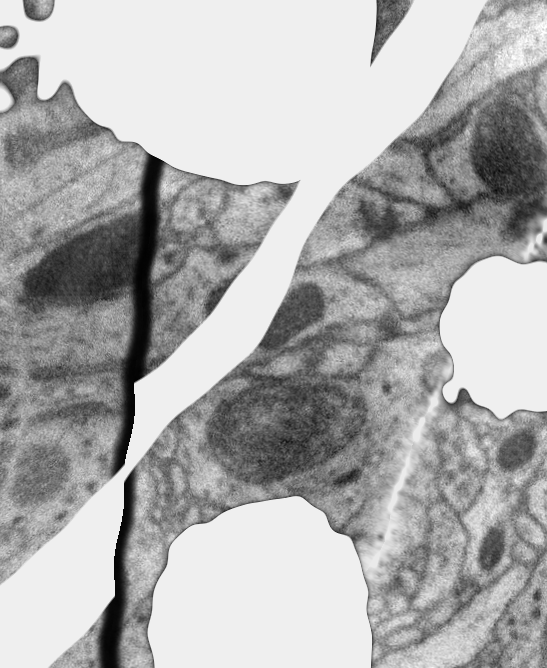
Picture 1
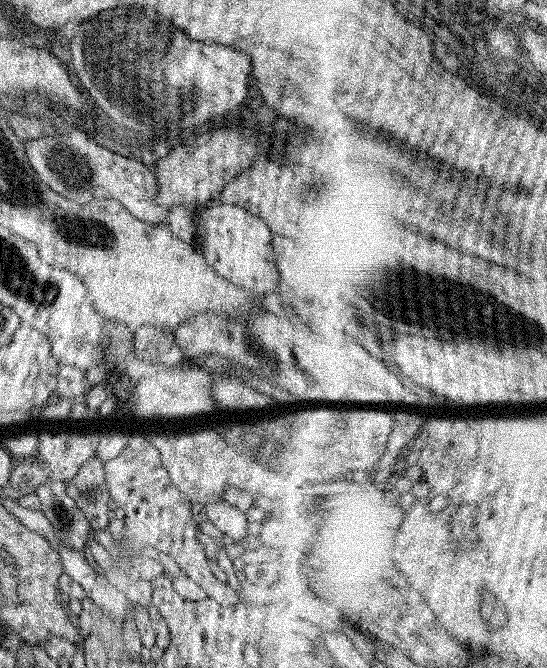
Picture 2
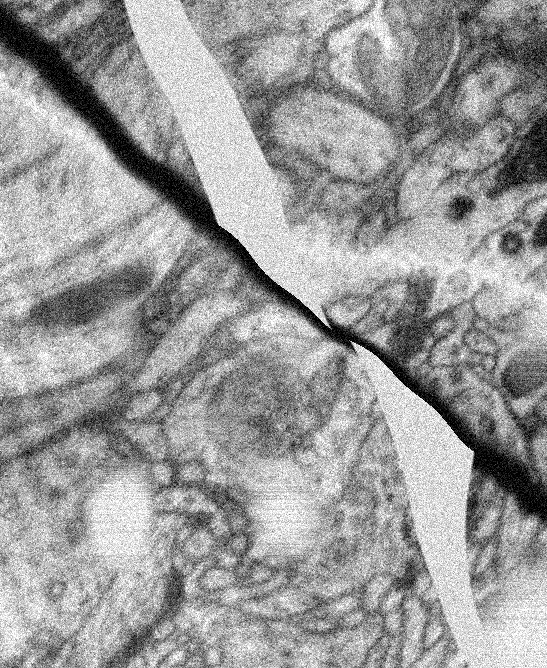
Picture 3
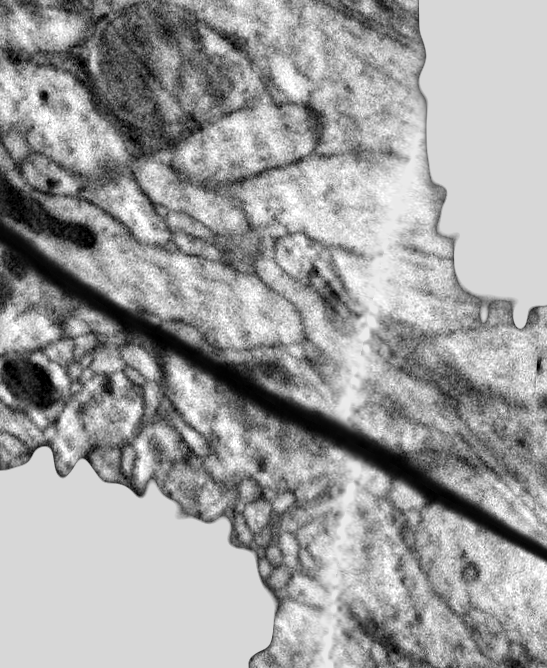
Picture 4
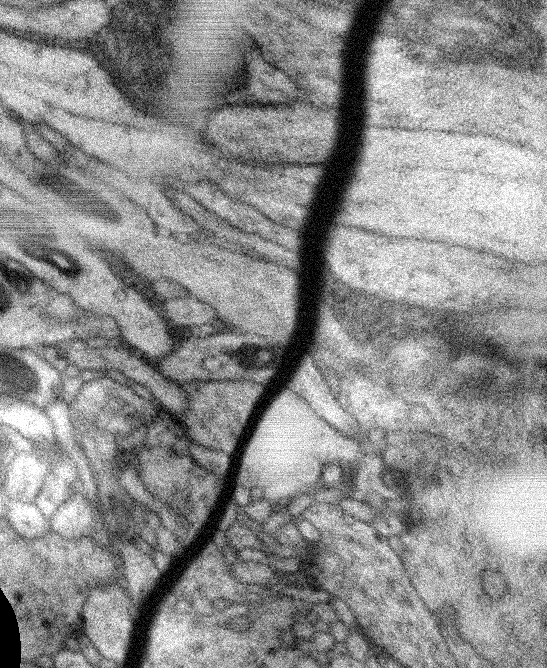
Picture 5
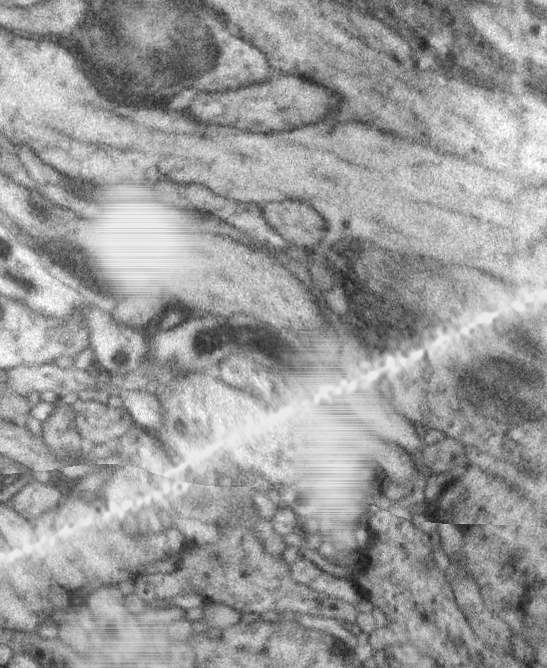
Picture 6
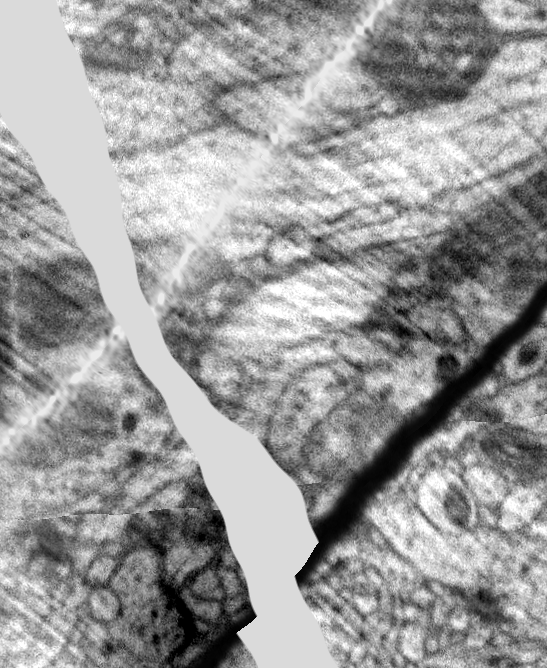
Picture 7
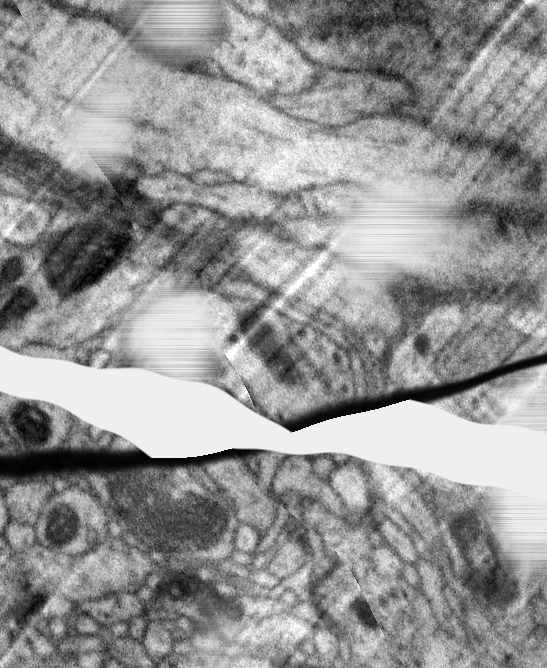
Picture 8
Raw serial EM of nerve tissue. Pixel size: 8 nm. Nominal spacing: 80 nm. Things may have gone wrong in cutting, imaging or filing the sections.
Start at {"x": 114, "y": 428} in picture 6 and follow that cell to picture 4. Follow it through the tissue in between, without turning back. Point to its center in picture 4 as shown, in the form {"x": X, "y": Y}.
{"x": 107, "y": 409}

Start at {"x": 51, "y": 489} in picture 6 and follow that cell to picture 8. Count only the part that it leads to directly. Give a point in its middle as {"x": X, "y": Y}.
{"x": 23, "y": 502}

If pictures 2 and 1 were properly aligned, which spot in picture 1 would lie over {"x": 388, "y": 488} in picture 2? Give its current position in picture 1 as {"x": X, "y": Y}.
{"x": 175, "y": 512}

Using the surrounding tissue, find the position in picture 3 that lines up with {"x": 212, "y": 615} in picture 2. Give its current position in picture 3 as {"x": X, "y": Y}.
{"x": 274, "y": 637}

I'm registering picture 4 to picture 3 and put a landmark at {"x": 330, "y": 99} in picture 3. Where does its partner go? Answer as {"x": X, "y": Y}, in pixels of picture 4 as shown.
{"x": 244, "y": 118}

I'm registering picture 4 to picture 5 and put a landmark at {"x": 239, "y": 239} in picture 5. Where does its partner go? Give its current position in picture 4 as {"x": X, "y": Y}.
{"x": 220, "y": 248}

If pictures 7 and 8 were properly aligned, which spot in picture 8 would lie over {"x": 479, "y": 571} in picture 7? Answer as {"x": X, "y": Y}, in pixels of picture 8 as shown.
{"x": 35, "y": 584}

